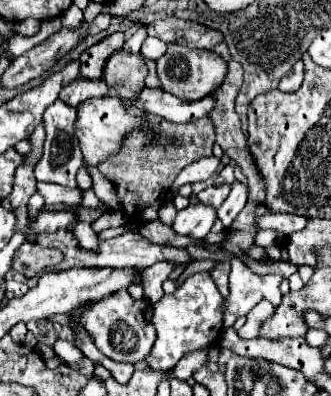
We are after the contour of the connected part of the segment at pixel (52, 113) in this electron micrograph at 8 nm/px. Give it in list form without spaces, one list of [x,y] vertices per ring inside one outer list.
[[[60,99],[44,111],[46,143],[44,143],[42,159],[36,165],[36,179],[38,181],[56,183],[56,185],[62,185],[62,187],[68,187],[68,189],[76,187],[76,173],[82,167],[82,153],[80,153],[80,147],[78,147],[78,139],[74,135],[74,119],[76,119],[74,107],[68,107]]]

